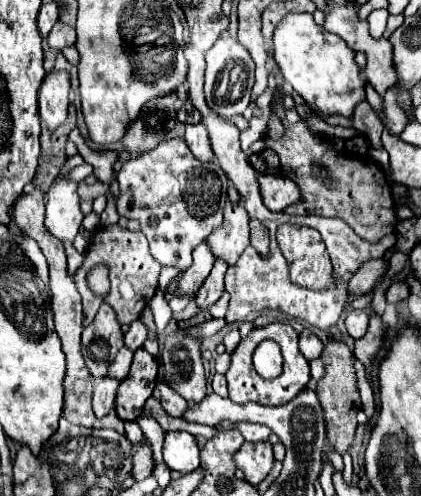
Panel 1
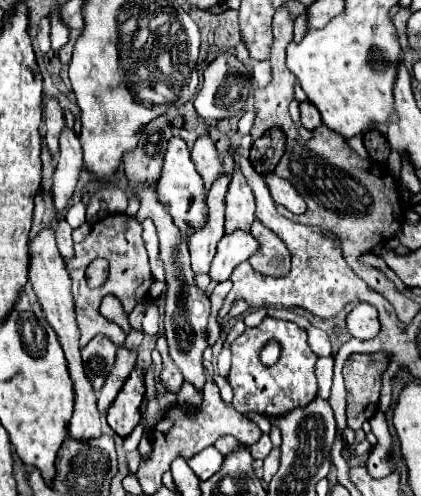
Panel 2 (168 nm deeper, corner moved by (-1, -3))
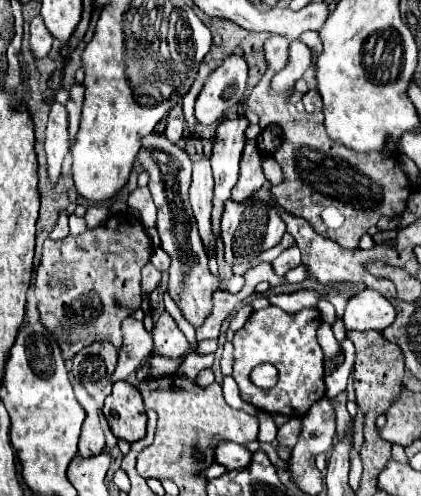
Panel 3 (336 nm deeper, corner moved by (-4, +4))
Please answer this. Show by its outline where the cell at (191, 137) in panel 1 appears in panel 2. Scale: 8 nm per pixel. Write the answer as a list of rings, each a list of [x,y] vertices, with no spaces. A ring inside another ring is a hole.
[[[199,136],[193,150],[191,150],[191,160],[203,178],[205,190],[209,190],[213,180],[221,174],[221,162],[217,156],[215,144],[207,136]]]

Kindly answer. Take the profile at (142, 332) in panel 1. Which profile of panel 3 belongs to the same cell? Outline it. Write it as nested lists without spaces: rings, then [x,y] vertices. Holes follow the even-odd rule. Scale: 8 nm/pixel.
[[[148,263],[142,269],[142,295],[150,295],[152,291],[156,291],[160,283],[160,271],[152,267],[152,263]]]

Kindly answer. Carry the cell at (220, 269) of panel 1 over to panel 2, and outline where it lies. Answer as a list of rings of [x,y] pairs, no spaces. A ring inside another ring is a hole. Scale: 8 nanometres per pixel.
[[[235,230],[231,234],[225,234],[217,246],[217,256],[211,262],[211,272],[209,276],[217,282],[223,282],[231,276],[233,268],[239,266],[241,262],[249,260],[251,254],[259,252],[261,244],[253,238],[251,232]]]

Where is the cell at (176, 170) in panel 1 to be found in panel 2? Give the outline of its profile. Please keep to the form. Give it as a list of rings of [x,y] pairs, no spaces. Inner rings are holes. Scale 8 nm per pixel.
[[[173,136],[167,144],[165,166],[161,172],[161,180],[157,184],[157,192],[159,192],[159,200],[169,206],[175,224],[181,228],[181,236],[191,236],[191,232],[201,228],[201,224],[205,222],[205,188],[201,176],[197,174],[191,162],[189,148],[181,136]]]

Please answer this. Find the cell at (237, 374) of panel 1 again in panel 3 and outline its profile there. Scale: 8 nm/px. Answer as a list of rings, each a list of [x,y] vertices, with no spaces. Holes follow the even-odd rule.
[[[274,305],[254,311],[246,325],[236,331],[234,345],[234,373],[244,401],[256,405],[268,413],[280,413],[286,417],[302,417],[312,403],[326,395],[324,385],[324,353],[316,341],[316,329],[320,325],[318,309],[302,309],[298,313],[286,313]],[[272,363],[278,369],[278,383],[272,389],[260,389],[252,383],[250,371],[256,365]]]

